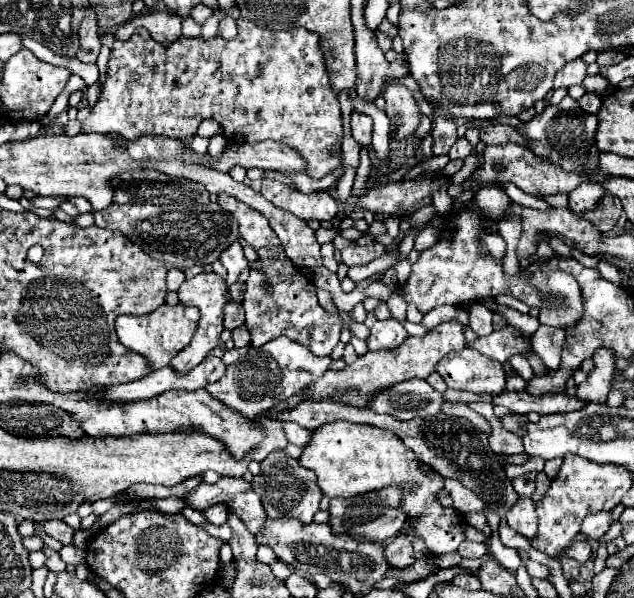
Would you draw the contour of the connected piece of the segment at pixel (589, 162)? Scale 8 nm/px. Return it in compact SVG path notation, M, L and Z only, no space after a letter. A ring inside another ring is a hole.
M565 97L559 105L547 105L543 113L523 123L519 131L529 141L529 149L535 155L547 157L567 171L595 171L599 167L599 149L595 147L597 117L581 111L571 97Z

